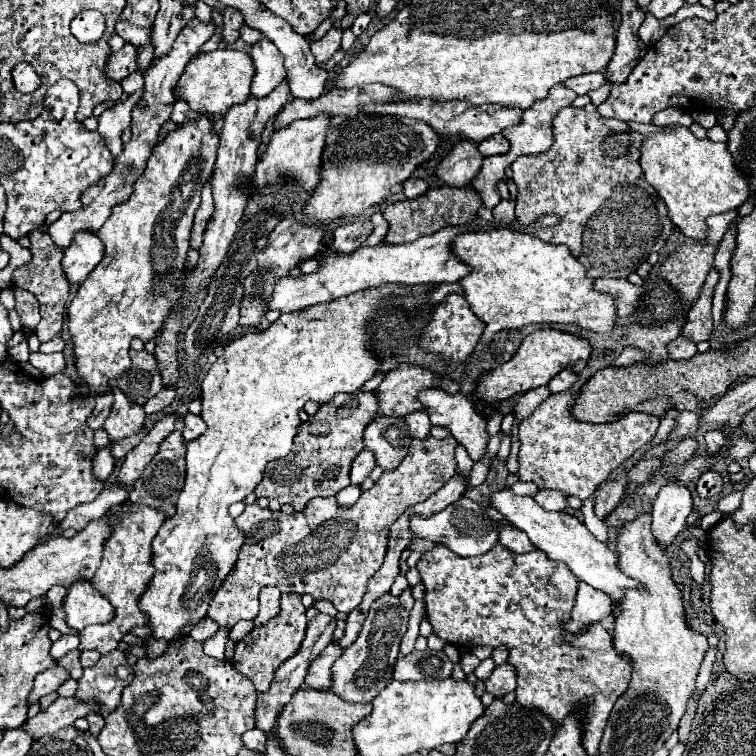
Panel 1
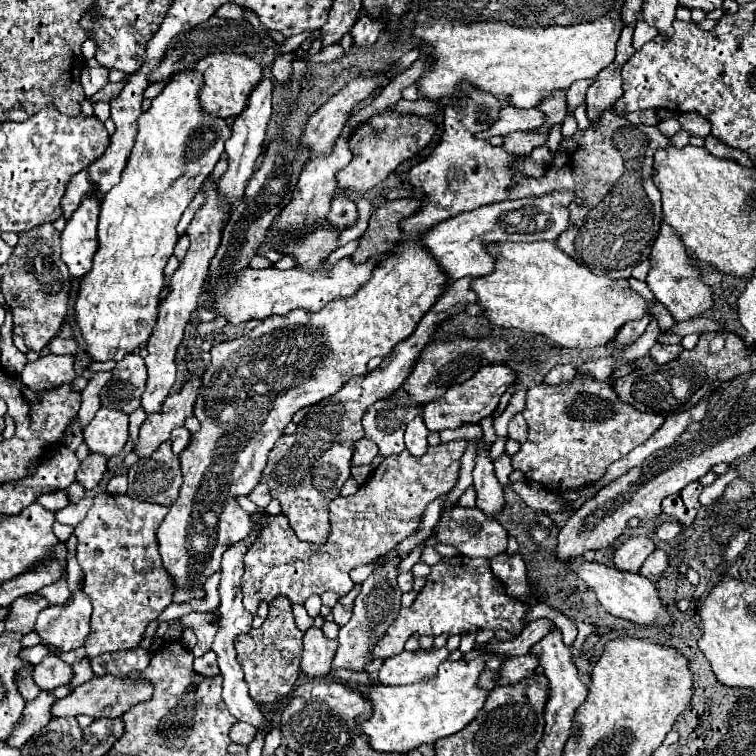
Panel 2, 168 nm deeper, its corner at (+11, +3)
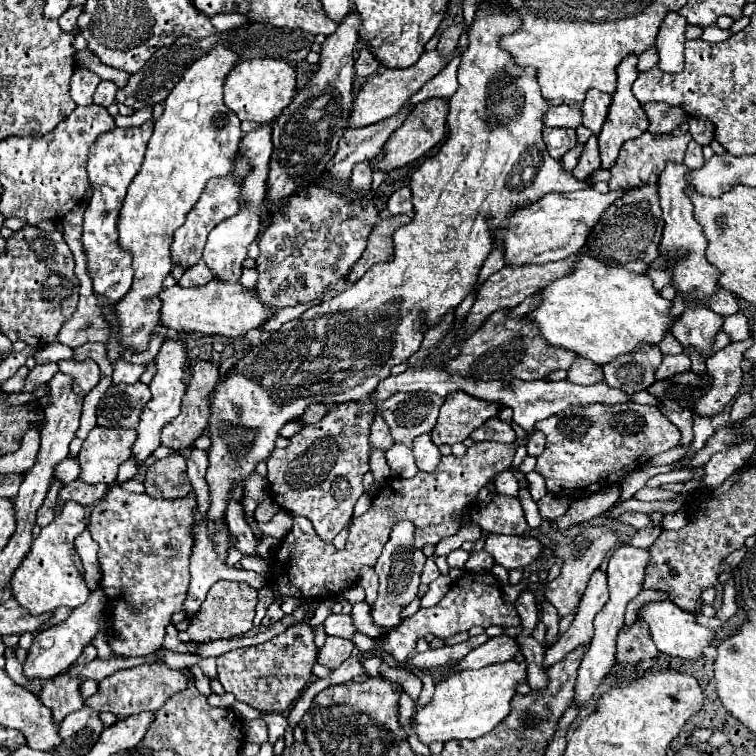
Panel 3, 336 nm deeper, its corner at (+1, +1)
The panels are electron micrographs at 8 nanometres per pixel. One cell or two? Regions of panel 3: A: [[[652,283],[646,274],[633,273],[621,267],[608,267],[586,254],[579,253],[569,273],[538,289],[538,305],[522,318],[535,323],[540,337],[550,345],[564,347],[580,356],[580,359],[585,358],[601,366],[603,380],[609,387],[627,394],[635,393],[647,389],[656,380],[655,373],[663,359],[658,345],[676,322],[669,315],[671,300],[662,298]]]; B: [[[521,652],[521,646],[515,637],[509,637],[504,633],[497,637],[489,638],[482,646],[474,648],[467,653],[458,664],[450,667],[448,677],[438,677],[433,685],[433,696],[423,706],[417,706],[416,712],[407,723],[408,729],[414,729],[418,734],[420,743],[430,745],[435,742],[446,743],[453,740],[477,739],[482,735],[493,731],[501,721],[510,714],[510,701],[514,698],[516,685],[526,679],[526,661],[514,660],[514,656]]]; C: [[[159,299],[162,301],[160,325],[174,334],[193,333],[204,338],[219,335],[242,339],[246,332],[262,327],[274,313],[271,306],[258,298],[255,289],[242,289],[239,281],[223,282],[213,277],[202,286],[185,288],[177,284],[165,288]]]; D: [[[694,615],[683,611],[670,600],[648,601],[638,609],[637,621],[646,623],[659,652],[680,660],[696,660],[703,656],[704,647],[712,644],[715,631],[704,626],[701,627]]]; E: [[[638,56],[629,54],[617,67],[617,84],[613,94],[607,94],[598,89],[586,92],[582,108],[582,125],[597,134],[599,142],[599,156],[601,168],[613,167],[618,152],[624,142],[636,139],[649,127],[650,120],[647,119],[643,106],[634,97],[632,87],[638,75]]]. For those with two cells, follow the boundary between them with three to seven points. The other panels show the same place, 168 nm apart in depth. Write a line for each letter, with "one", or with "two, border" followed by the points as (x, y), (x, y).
A: two, border (657, 346), (649, 345), (643, 341), (628, 353), (619, 354), (601, 366)
B: two, border (513, 659), (488, 664), (477, 669), (463, 668), (461, 670), (450, 670)
C: one
D: one
E: two, border (611, 94), (608, 112), (598, 134)

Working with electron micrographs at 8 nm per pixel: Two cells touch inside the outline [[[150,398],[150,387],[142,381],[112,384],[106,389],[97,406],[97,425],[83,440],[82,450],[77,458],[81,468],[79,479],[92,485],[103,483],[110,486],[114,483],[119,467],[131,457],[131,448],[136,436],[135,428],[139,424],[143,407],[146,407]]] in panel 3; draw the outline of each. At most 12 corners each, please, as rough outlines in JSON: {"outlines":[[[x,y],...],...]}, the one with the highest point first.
{"outlines":[[[142,381],[110,385],[98,426],[136,428],[150,398]],[[97,424],[77,458],[79,479],[114,483],[135,428]]]}

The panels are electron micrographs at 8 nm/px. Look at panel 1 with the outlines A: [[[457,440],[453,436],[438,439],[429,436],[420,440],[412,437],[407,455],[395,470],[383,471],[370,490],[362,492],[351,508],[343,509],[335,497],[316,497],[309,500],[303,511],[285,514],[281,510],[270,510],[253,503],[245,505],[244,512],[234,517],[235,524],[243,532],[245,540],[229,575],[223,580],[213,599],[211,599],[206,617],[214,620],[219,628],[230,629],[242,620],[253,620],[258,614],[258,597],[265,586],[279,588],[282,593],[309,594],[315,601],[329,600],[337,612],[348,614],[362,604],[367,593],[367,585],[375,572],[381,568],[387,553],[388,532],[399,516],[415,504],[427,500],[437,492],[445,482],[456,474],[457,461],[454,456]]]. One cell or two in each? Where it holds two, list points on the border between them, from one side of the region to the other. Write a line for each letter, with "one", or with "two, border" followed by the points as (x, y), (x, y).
A: one

